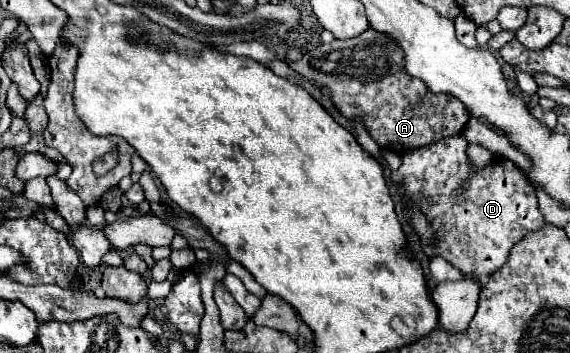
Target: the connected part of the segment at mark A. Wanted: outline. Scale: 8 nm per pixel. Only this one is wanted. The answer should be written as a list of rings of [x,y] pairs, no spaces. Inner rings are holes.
[[[368,29],[354,39],[318,45],[300,61],[290,63],[290,67],[308,79],[326,85],[332,91],[334,107],[346,119],[360,117],[372,139],[382,149],[390,149],[396,155],[458,135],[470,119],[470,113],[460,99],[448,93],[434,95],[422,79],[406,73],[402,47],[394,43],[390,35],[374,29]]]

